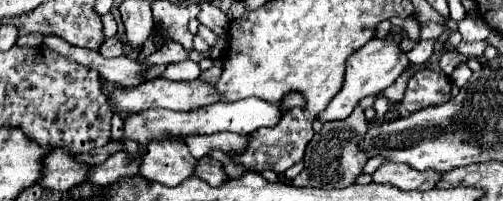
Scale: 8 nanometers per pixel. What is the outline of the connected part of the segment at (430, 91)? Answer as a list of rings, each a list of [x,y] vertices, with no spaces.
[[[421,70],[409,78],[403,100],[389,102],[389,112],[397,112],[399,118],[403,118],[431,104],[443,104],[449,98],[451,98],[449,78],[433,70]]]

